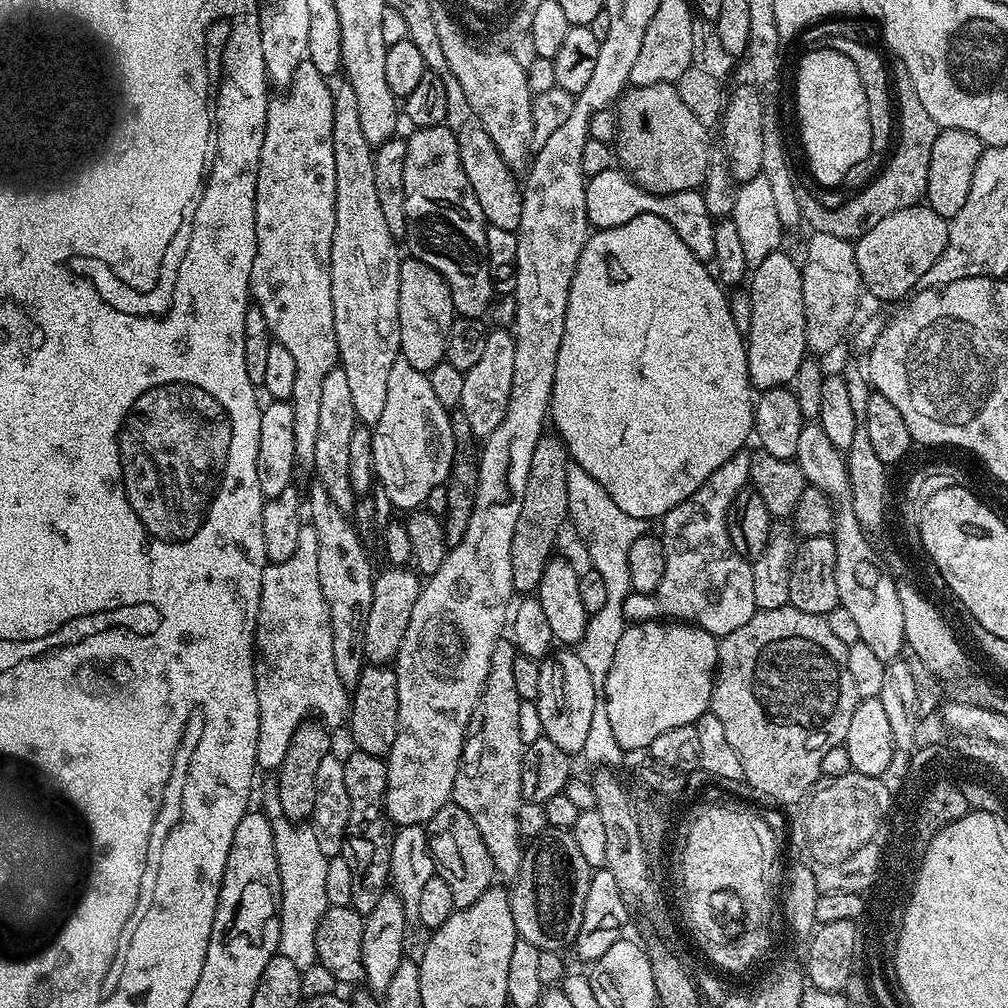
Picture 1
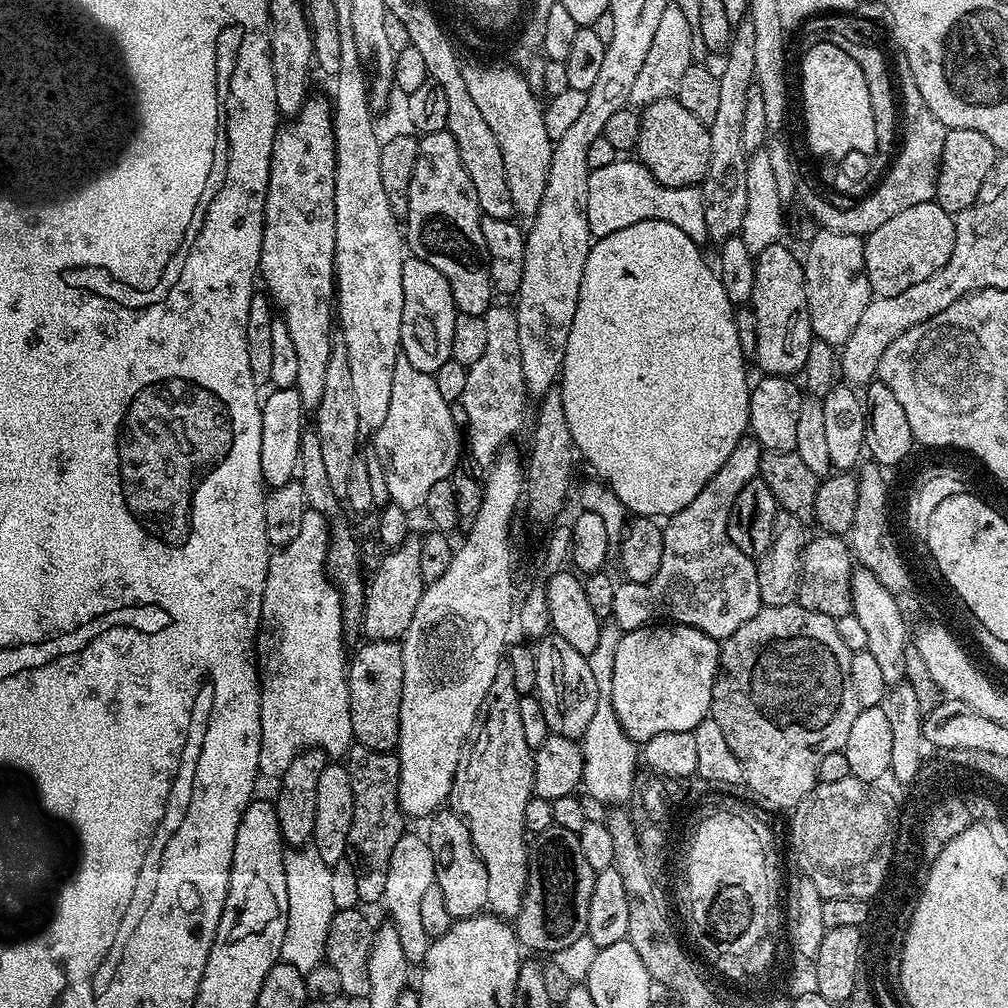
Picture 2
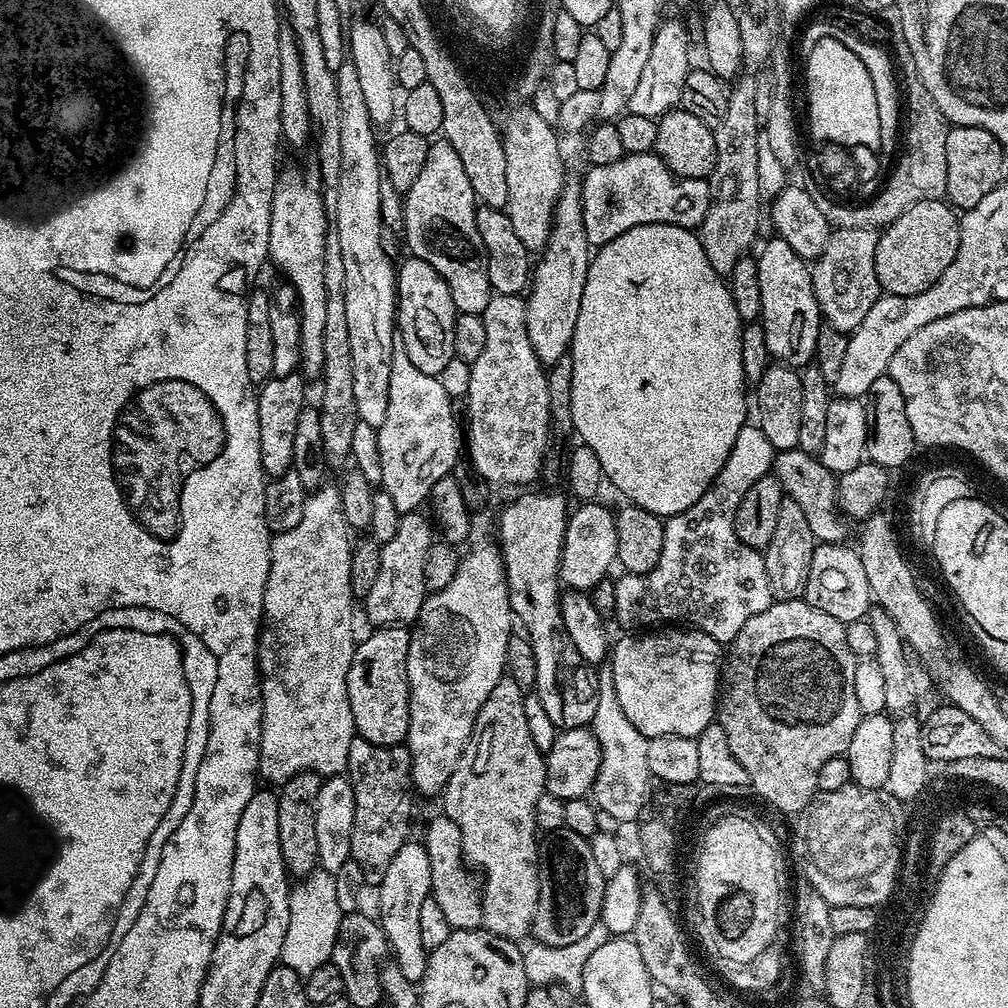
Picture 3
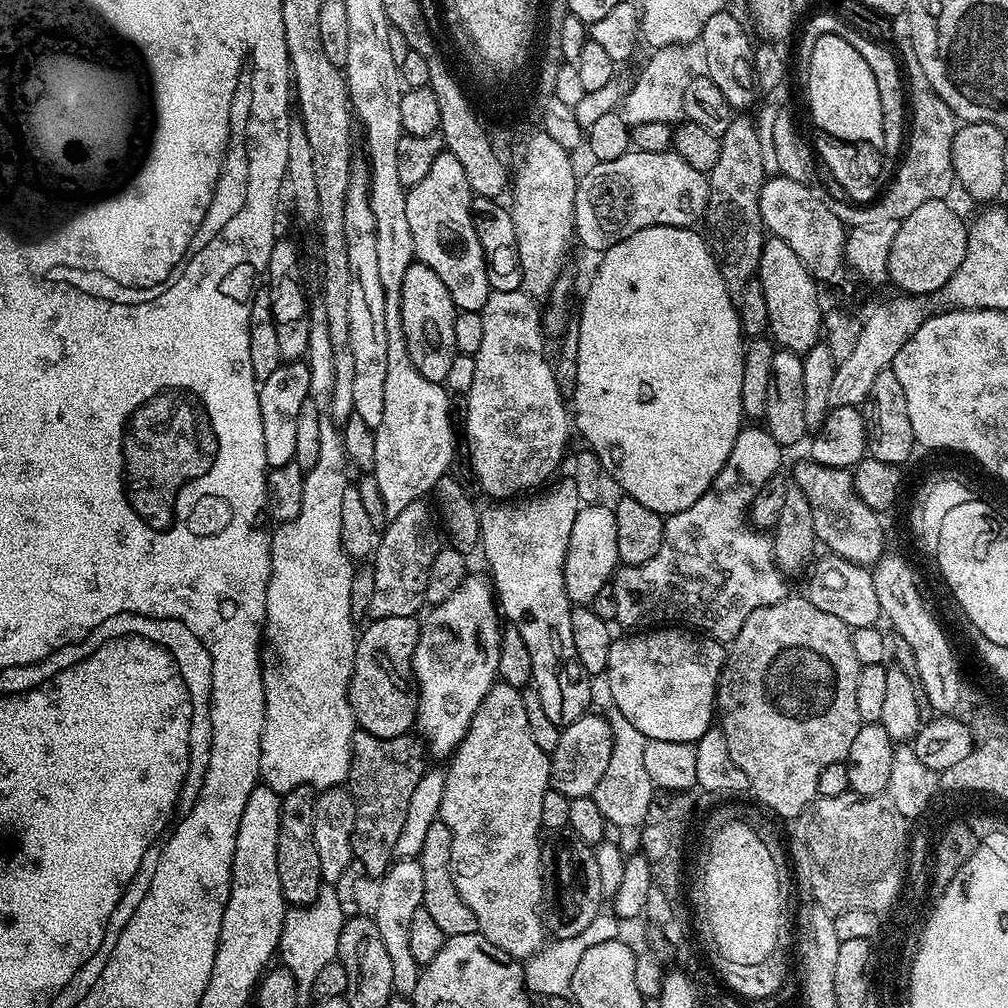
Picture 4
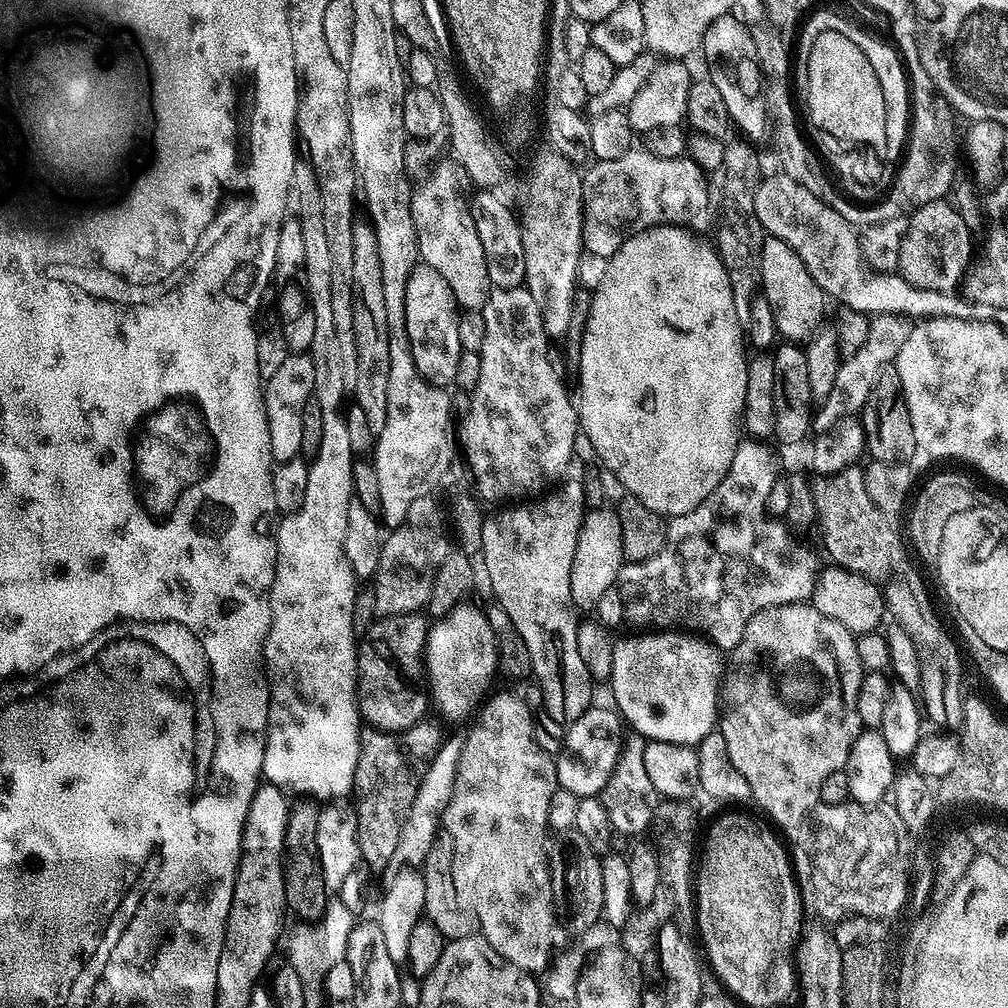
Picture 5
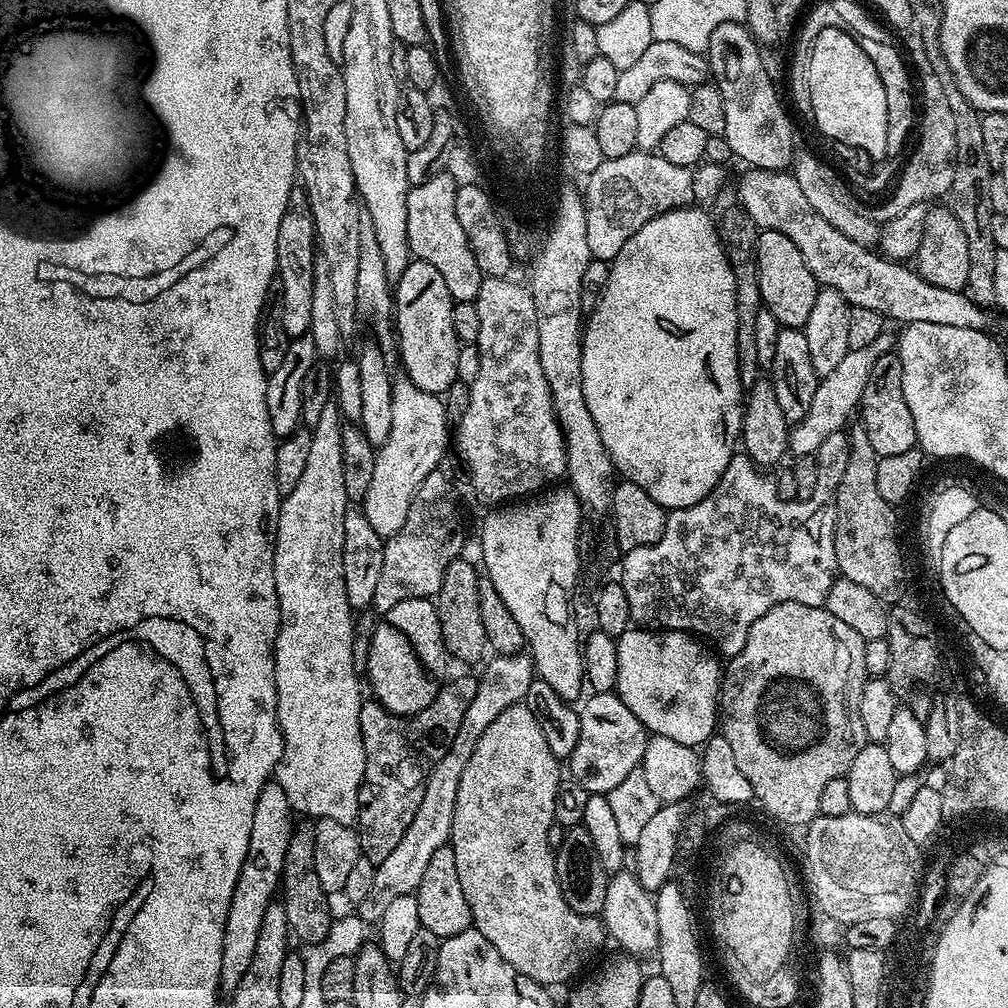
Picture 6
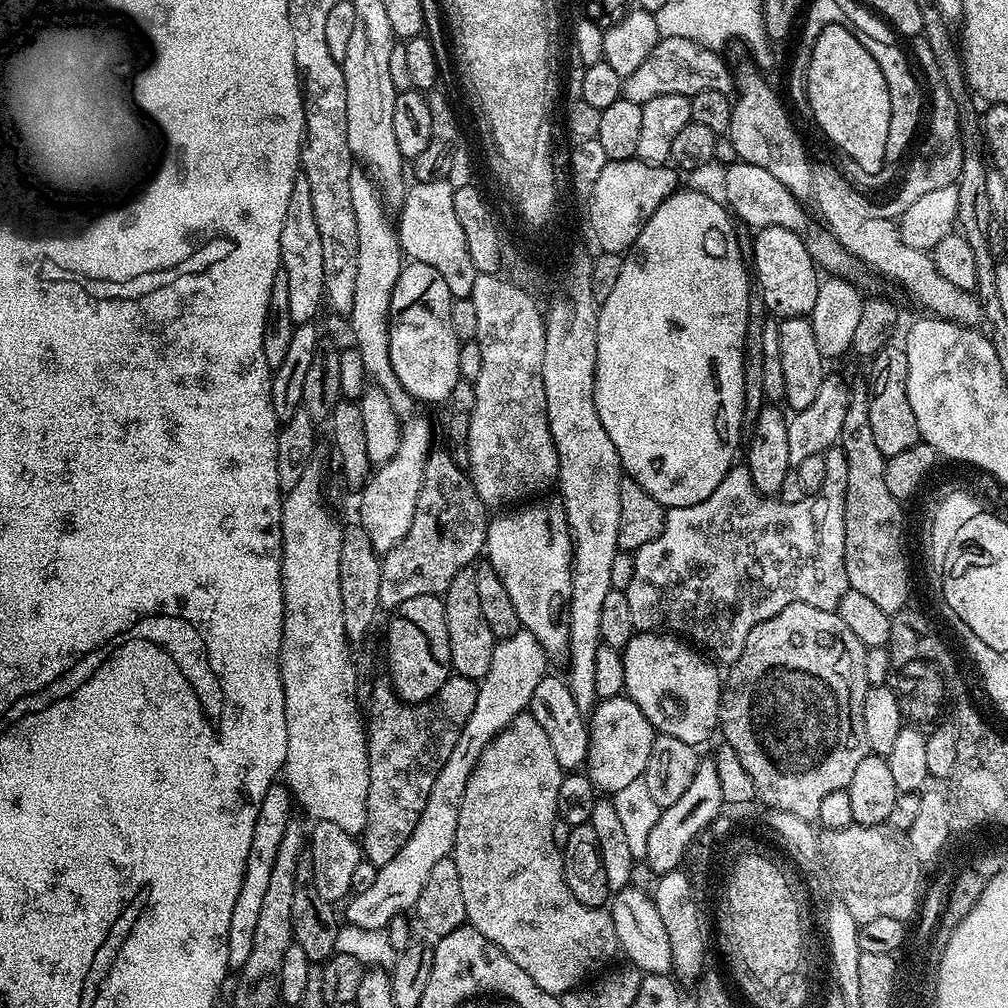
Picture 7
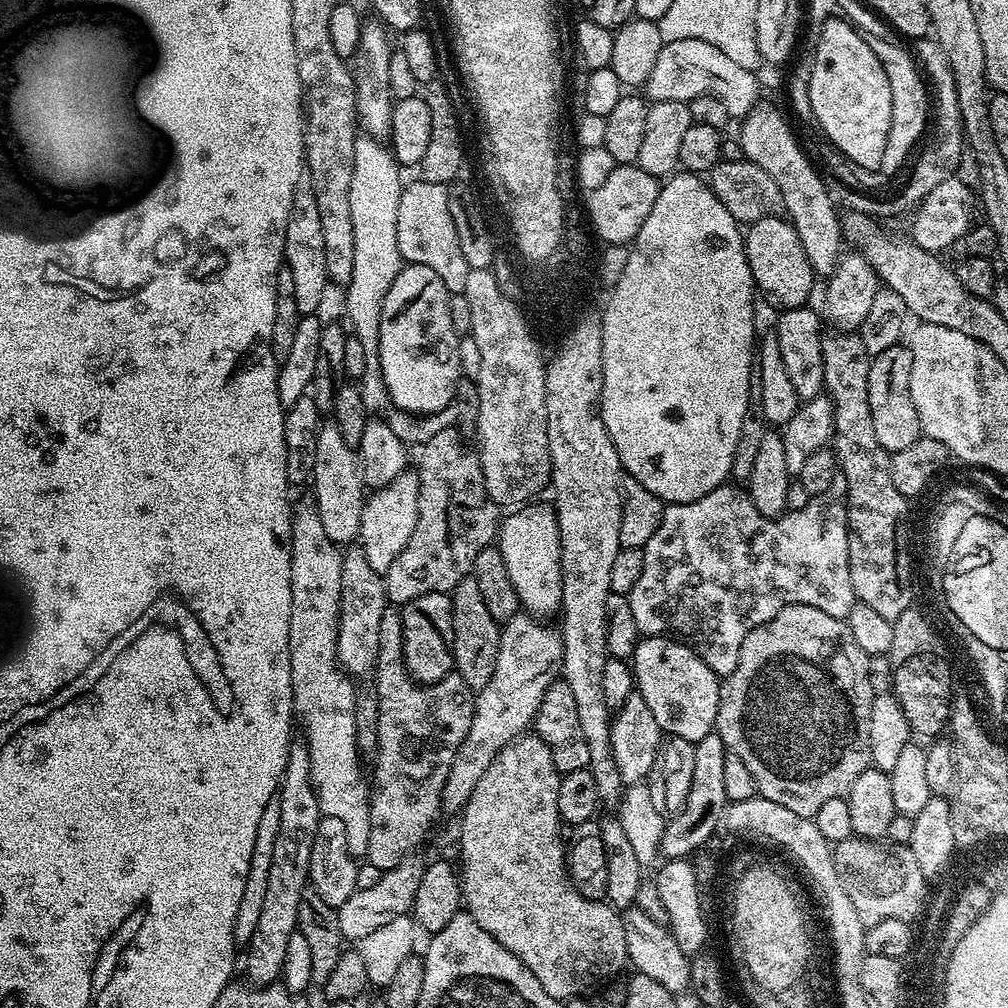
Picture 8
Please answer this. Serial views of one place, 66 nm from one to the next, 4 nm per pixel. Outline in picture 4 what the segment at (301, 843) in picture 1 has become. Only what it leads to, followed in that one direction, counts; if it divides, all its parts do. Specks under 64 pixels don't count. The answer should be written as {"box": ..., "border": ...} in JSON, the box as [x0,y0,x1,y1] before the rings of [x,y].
{"box":[278,886,346,994],"border":[[[332,886],[321,887],[318,898],[313,904],[292,906],[284,913],[284,925],[280,935],[278,956],[283,967],[294,974],[296,985],[301,993],[308,994],[316,987],[316,979],[326,962],[337,959],[338,936],[342,934],[342,926],[346,917],[336,897],[336,889]]]}

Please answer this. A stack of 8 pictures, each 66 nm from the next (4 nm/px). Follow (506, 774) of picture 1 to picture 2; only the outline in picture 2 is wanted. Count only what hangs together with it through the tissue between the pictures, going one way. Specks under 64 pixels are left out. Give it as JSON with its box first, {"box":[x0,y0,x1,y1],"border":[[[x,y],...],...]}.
{"box":[447,663,534,918],"border":[[[501,663],[498,674],[494,674],[494,682],[490,682],[490,690],[486,690],[486,698],[482,698],[482,706],[476,712],[476,727],[466,745],[462,757],[462,767],[454,774],[452,789],[447,803],[451,811],[457,812],[470,830],[470,838],[476,847],[476,853],[486,866],[486,890],[488,891],[488,908],[501,918],[514,918],[520,912],[524,891],[528,885],[528,849],[530,836],[524,827],[526,822],[526,802],[534,794],[534,750],[526,742],[522,730],[522,717],[518,714],[518,702],[521,696],[514,690],[514,673],[510,666]]]}

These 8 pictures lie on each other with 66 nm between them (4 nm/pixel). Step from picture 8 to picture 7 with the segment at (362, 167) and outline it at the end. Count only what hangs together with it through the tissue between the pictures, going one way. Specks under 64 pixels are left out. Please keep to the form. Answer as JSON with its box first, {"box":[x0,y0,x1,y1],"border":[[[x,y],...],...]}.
{"box":[346,170,414,414],"border":[[[354,170],[350,174],[350,198],[354,202],[354,219],[358,222],[358,275],[354,286],[354,306],[346,320],[347,323],[352,323],[352,336],[356,339],[353,340],[354,347],[358,354],[362,354],[369,381],[383,390],[397,413],[404,414],[408,407],[413,407],[414,401],[398,382],[394,366],[390,366],[388,334],[390,298],[398,282],[402,253],[393,221],[392,224],[388,221],[389,213],[386,211],[379,187],[375,179],[367,171],[364,172]]]}

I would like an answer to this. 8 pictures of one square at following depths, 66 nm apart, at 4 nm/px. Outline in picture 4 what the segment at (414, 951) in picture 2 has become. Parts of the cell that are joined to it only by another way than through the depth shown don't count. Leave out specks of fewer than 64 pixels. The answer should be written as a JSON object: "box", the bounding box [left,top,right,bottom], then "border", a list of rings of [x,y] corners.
{"box":[374,859,424,998],"border":[[[397,859],[384,873],[379,884],[380,893],[376,896],[374,919],[378,926],[378,934],[382,934],[382,943],[386,945],[390,962],[394,966],[394,993],[399,997],[410,998],[418,986],[421,970],[421,965],[414,962],[414,954],[410,954],[410,922],[414,919],[414,910],[421,908],[424,902],[422,866],[419,859]]]}

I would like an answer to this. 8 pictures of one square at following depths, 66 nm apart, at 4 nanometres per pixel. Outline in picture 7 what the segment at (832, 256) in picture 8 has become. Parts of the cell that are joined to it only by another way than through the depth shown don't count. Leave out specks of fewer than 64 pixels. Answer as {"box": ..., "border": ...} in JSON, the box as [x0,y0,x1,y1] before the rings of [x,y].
{"box":[726,58,813,202],"border":[[[748,58],[734,68],[732,117],[726,138],[734,142],[734,150],[741,161],[762,166],[767,173],[774,174],[790,190],[790,194],[801,202],[807,201],[812,195],[813,161],[808,161],[804,144],[800,141],[779,94],[759,74],[761,75],[757,65]]]}

